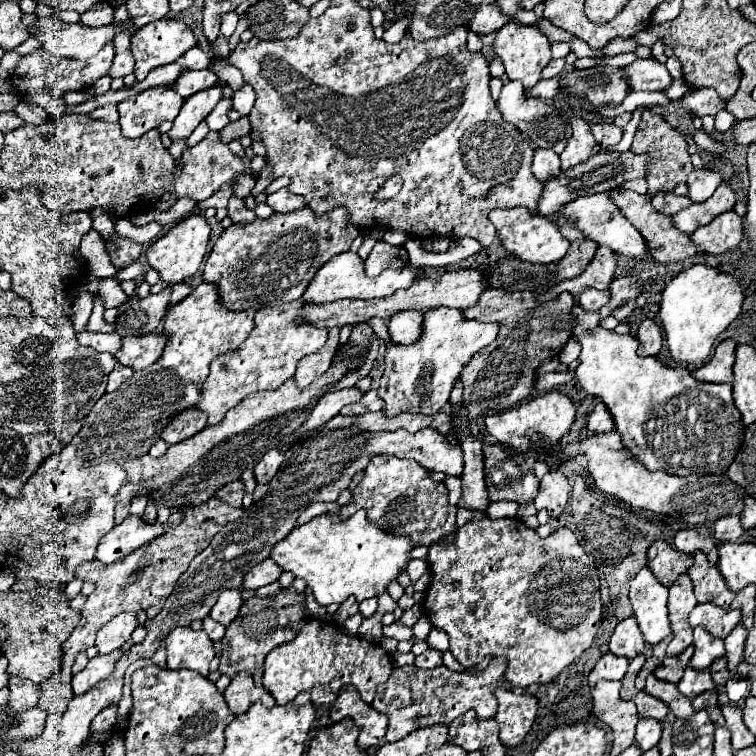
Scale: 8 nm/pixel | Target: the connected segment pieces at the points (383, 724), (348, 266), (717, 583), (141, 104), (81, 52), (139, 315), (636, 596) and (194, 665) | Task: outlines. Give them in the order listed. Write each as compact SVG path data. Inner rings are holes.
M344 686L340 690L330 718L334 722L340 722L342 718L352 718L354 724L362 728L362 738L358 738L358 748L362 750L370 746L380 746L388 728L388 716L376 712L370 704L360 700L358 692L352 686Z
M344 252L334 256L334 260L328 260L318 274L314 276L314 280L308 284L306 292L304 292L304 300L306 302L316 302L316 304L324 304L324 302L336 302L336 300L344 300L344 298L360 298L360 300L376 300L376 298L386 298L390 294L394 294L400 288L408 288L416 278L418 278L420 270L406 266L402 270L384 270L380 276L376 278L368 278L364 272L364 266L360 266L360 256L354 252Z
M704 552L694 554L694 566L688 570L688 576L694 582L694 594L698 602L712 602L720 608L730 608L734 592L728 590L722 574L712 566Z
M164 86L130 96L118 104L122 134L126 138L138 138L148 130L158 128L162 122L174 120L182 104L184 98Z
M56 16L38 18L34 22L34 30L30 32L30 36L34 36L44 50L74 60L92 58L108 40L114 40L114 34L114 24L102 28L86 28L80 22L66 24Z
M166 286L158 294L148 294L146 298L138 298L136 294L130 296L122 306L118 306L118 316L114 322L118 336L152 334L170 306L170 294L172 286Z
M642 568L630 584L630 602L634 618L648 644L658 644L672 634L668 622L668 588L660 584L650 568Z
M174 628L166 642L168 668L170 670L196 670L202 676L210 674L210 662L214 658L214 644L204 630L194 632L192 628Z

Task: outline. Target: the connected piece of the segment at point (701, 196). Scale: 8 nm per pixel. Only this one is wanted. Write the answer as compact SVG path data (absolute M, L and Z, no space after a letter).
M708 168L694 170L686 180L688 198L692 202L704 202L714 194L714 190L720 186L720 182L722 182L722 174L716 170L708 170Z

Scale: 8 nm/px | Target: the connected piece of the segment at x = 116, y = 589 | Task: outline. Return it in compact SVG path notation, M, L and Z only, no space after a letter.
M210 498L206 504L202 506L194 506L194 508L182 508L184 522L174 528L168 530L164 536L152 540L150 544L134 550L132 554L128 554L126 558L104 566L100 572L102 576L96 580L96 590L86 598L86 604L82 608L82 618L78 622L78 626L74 628L74 632L70 634L70 638L64 644L64 666L60 672L56 672L54 676L50 676L44 684L40 684L42 688L42 696L38 700L38 708L46 710L48 714L62 714L66 712L68 702L74 698L72 686L70 686L70 678L72 678L72 664L78 652L88 650L90 646L94 646L94 638L96 632L110 622L114 616L118 616L120 612L140 612L144 610L148 618L154 618L166 598L170 596L170 592L174 590L178 578L182 576L182 572L186 572L186 568L190 566L192 558L196 554L200 554L204 548L208 548L210 540L228 524L234 522L242 516L244 510L232 510L230 505L224 501Z

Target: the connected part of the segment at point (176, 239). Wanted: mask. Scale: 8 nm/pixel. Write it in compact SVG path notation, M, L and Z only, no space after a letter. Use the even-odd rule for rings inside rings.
M190 214L188 218L180 220L174 228L170 228L162 238L158 238L146 250L148 264L160 274L160 280L166 284L186 282L200 268L200 264L208 252L208 238L210 238L210 226L206 224L206 218L202 214Z

